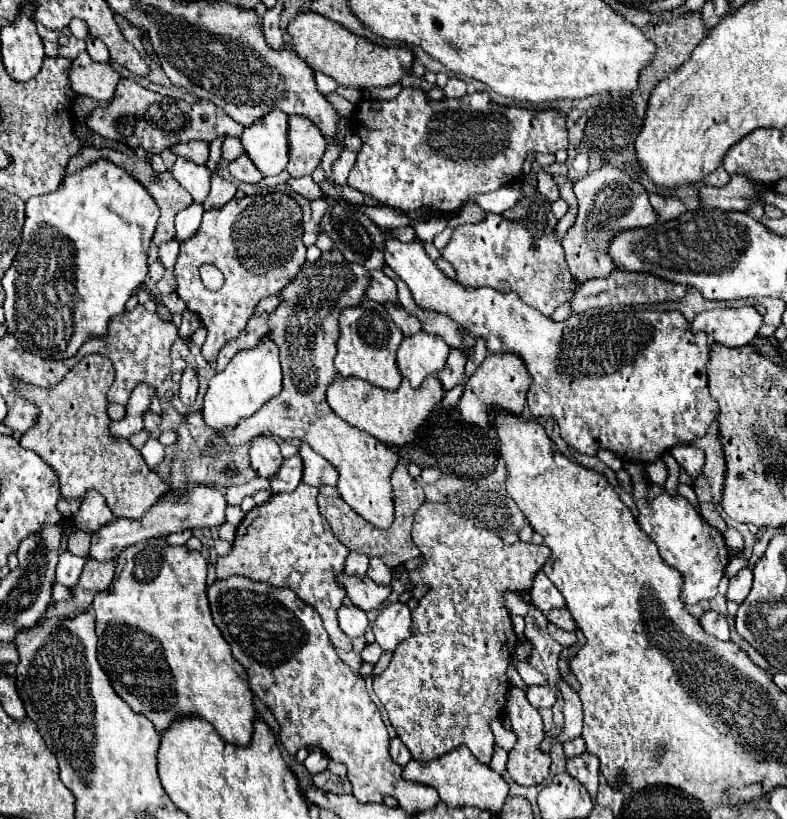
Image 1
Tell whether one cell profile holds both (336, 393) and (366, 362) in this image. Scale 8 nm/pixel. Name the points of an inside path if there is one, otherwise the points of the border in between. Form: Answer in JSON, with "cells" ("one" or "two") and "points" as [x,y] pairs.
{"cells":"two","points":[[338,374],[341,377],[358,377],[389,391],[397,389],[404,378]]}

